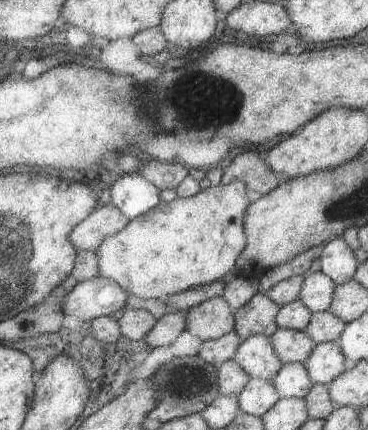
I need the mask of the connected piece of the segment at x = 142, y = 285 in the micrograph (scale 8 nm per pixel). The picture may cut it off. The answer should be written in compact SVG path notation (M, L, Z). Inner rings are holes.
M233 180L226 185L211 185L189 198L177 197L171 202L160 202L146 214L141 214L115 234L101 238L97 246L97 270L99 277L117 282L128 295L142 299L163 299L183 292L194 286L201 286L223 279L227 270L234 269L235 260L245 246L243 216L251 201L245 184Z

